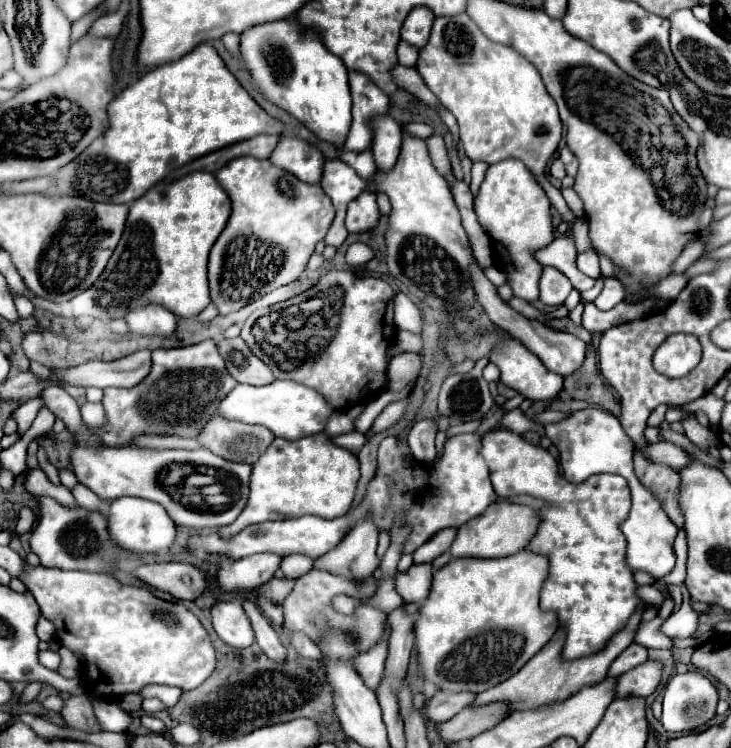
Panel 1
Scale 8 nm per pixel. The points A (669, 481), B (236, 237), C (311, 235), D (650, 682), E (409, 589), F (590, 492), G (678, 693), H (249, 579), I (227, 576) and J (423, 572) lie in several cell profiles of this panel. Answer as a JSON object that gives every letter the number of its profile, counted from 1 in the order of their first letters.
{"A":1,"B":2,"C":2,"D":3,"E":4,"F":5,"G":6,"H":7,"I":7,"J":4}

